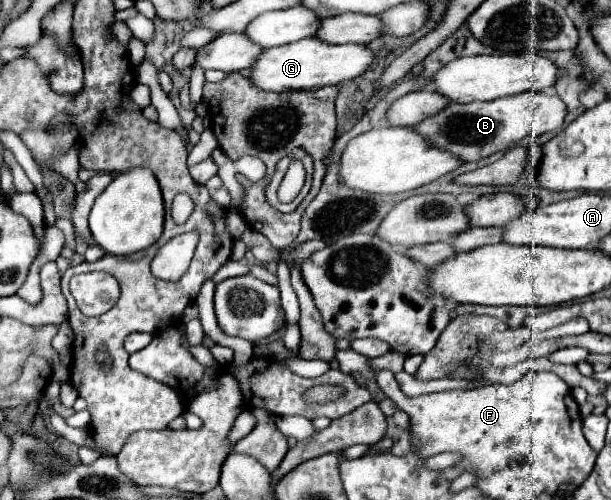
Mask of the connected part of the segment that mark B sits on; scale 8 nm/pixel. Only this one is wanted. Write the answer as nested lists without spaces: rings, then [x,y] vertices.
[[[524,92],[518,96],[498,98],[482,104],[456,104],[450,102],[448,108],[436,116],[426,118],[416,130],[424,132],[436,148],[446,148],[456,156],[462,156],[464,162],[482,160],[494,152],[508,150],[512,144],[520,142],[526,136],[540,136],[562,126],[568,114],[566,104],[556,94],[546,92]]]

